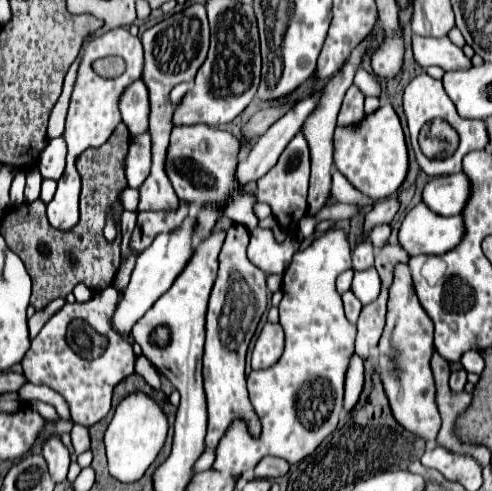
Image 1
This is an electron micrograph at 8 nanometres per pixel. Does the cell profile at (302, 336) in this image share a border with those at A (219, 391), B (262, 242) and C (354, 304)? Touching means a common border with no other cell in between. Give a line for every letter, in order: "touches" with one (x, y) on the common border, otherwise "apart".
A: touches (243, 418)
B: touches (289, 262)
C: touches (344, 312)

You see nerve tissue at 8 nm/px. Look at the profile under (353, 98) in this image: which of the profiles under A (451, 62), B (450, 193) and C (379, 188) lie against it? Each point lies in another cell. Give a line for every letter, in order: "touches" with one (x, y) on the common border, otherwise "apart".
A: apart
B: apart
C: touches (352, 124)

